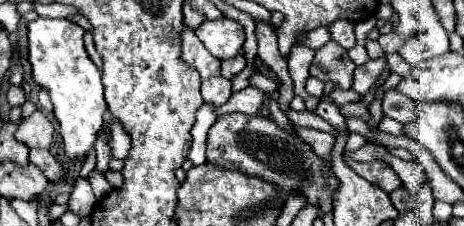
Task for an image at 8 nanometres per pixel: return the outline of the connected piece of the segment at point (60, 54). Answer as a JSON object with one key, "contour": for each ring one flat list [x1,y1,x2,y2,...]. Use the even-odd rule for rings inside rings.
{"contour":[[37,18,27,24,29,40,29,64,31,80,47,90,53,106,55,118,61,126,61,136,65,144,65,154,69,158,83,158,97,140,99,130,105,124,105,98,101,70,91,62,83,46,85,30,67,18]]}

